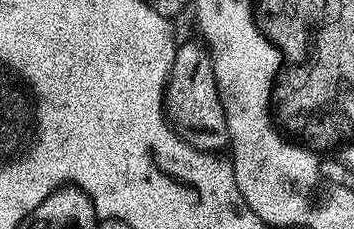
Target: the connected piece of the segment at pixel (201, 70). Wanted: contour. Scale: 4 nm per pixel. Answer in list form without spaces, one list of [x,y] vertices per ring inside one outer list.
[[[179,43],[175,47],[170,76],[166,79],[161,99],[166,123],[193,148],[198,148],[202,152],[217,153],[227,147],[224,110],[218,97],[209,53],[201,43]]]

